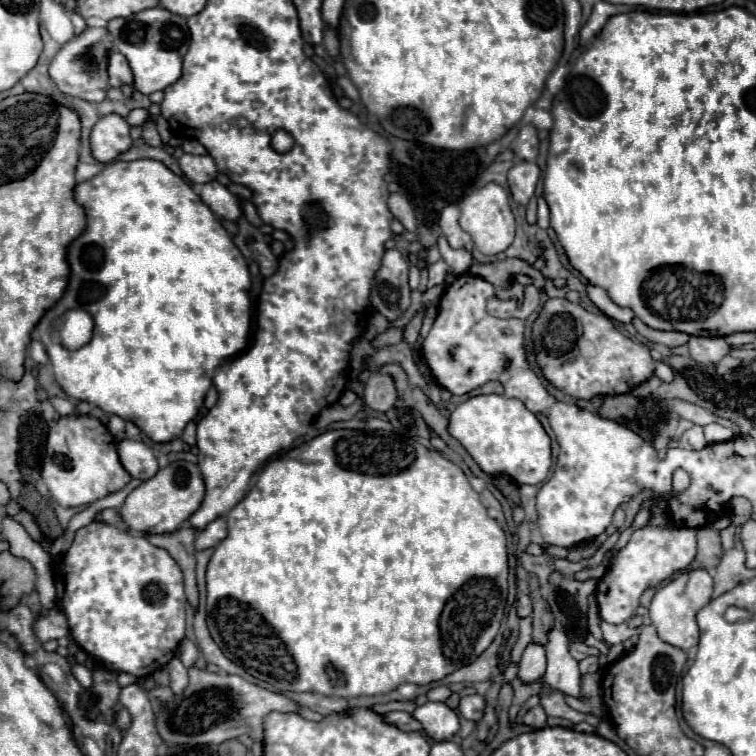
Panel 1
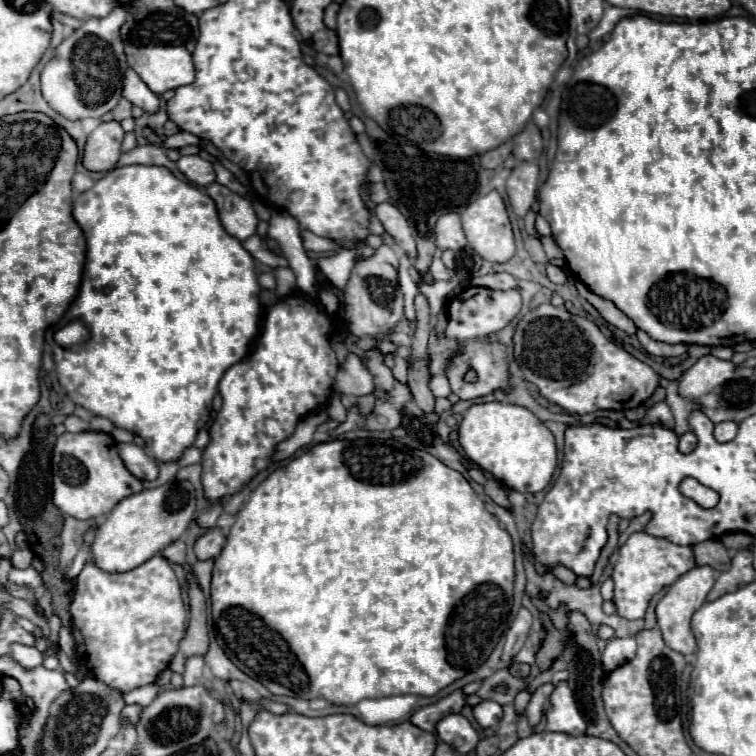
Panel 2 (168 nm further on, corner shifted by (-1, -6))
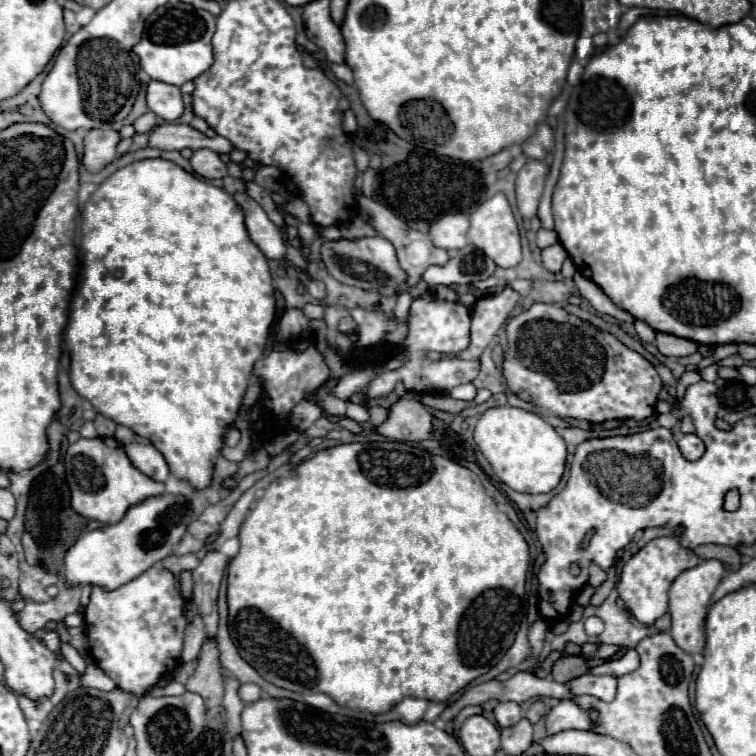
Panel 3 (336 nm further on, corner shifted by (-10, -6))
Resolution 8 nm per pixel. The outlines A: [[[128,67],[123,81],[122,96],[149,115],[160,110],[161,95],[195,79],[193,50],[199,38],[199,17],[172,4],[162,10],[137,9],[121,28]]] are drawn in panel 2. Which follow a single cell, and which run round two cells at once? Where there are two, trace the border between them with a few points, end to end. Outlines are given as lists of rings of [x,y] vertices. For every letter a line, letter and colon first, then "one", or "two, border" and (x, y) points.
A: two, border (129, 68), (153, 91), (160, 95)

